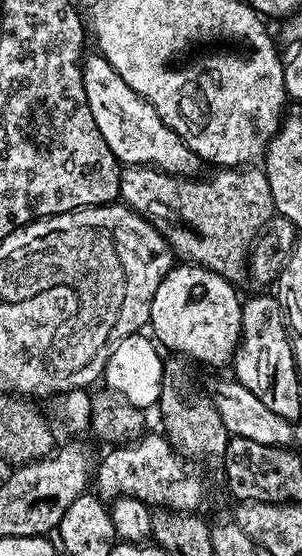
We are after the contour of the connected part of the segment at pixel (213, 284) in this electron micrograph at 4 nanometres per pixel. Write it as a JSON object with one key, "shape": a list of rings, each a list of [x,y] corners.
{"shape":[[[195,265],[174,266],[158,285],[150,305],[149,324],[155,342],[197,364],[209,363],[212,367],[231,364],[242,329],[242,299],[236,296],[236,291],[233,284],[210,269]]]}

